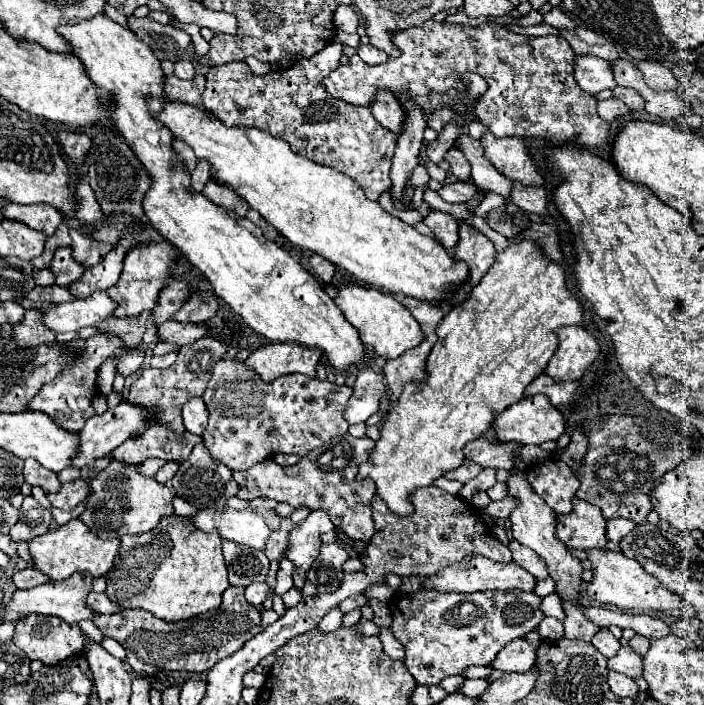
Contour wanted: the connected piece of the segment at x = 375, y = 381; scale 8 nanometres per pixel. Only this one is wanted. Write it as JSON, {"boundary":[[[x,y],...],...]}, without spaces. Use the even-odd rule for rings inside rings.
{"boundary":[[[369,365],[359,367],[359,375],[357,375],[357,381],[353,387],[355,387],[355,395],[353,395],[351,403],[347,403],[347,411],[345,411],[347,421],[351,425],[363,423],[363,421],[367,421],[369,415],[379,411],[381,399],[387,393],[387,385],[383,381],[383,375],[377,373]]]}

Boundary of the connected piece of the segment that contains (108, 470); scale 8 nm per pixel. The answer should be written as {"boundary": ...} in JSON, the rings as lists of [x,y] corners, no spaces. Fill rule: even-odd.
{"boundary":[[[111,459],[91,481],[91,495],[81,515],[83,523],[97,531],[101,539],[119,539],[123,535],[139,535],[159,525],[163,515],[173,515],[175,491],[155,477],[143,477],[139,473],[141,463],[121,463]]]}

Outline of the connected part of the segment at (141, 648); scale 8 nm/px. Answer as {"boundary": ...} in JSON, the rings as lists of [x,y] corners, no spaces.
{"boundary":[[[229,587],[223,593],[223,603],[215,611],[195,615],[185,621],[165,621],[145,609],[125,609],[113,615],[101,615],[93,621],[105,637],[117,639],[127,651],[129,667],[139,675],[157,675],[157,671],[193,671],[205,673],[219,659],[239,651],[249,639],[263,631],[261,611],[247,603],[243,587]]]}

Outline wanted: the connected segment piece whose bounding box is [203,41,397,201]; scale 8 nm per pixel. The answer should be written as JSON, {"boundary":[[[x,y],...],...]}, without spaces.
{"boundary":[[[335,41],[335,43],[327,45],[323,51],[315,53],[309,59],[303,59],[301,63],[297,63],[293,67],[277,69],[277,71],[271,71],[261,77],[253,75],[245,61],[211,67],[207,73],[207,89],[203,93],[203,103],[227,127],[255,127],[255,129],[267,131],[273,137],[287,141],[291,151],[295,151],[319,165],[327,165],[327,167],[333,167],[333,169],[345,173],[347,177],[351,177],[353,181],[357,181],[363,187],[365,195],[371,201],[377,201],[381,197],[381,193],[391,191],[389,173],[391,173],[391,163],[393,163],[391,159],[395,153],[397,135],[391,135],[391,131],[383,131],[383,127],[379,127],[379,123],[375,123],[375,117],[371,115],[369,107],[357,107],[357,105],[345,103],[341,99],[331,97],[325,91],[323,79],[341,65],[339,59],[341,59],[343,49],[345,49],[345,45]]]}

